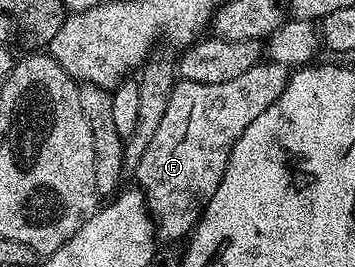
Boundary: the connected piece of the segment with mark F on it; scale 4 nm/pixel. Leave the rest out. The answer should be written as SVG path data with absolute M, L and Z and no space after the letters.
M259 61L252 69L248 69L248 73L240 73L240 77L232 77L232 81L220 81L220 85L204 85L196 81L178 81L174 84L174 92L168 101L168 109L164 109L164 118L160 120L160 129L156 129L156 133L152 137L152 141L148 145L148 149L144 149L144 157L140 157L140 165L136 169L138 175L137 186L142 192L142 196L146 198L146 210L150 212L150 217L154 221L154 230L157 238L162 239L166 245L174 245L177 239L185 240L190 232L194 230L194 225L201 215L203 207L212 197L212 193L216 193L216 189L222 180L222 174L226 168L226 162L230 159L230 150L233 149L234 143L240 137L240 133L244 133L244 129L248 125L252 125L252 121L256 121L256 117L260 117L260 113L264 113L264 109L268 109L268 105L272 105L272 101L276 101L276 97L280 97L280 93L286 87L288 78L287 68L282 67L278 63L269 61Z

